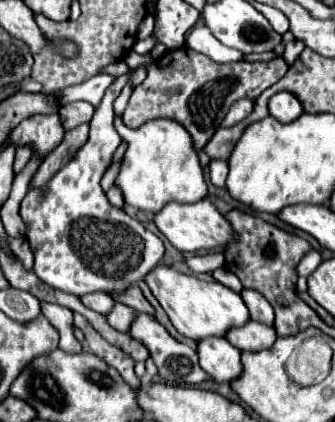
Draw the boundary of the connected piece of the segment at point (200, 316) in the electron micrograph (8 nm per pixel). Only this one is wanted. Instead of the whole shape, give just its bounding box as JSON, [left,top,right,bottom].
[144,263,250,341]

